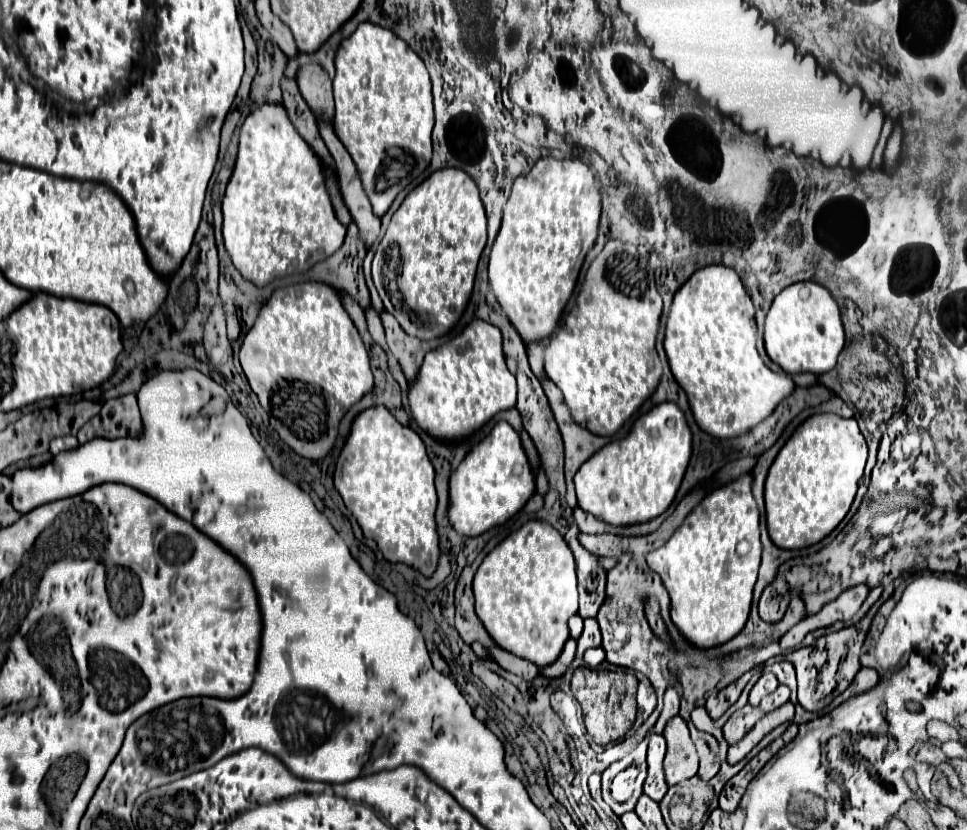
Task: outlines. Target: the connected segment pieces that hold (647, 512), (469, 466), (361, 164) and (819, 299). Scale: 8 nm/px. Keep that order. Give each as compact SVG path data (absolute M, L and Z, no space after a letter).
M662 401L656 407L652 407L646 415L636 419L630 433L622 441L608 443L578 469L574 477L578 505L610 525L634 525L634 523L652 521L658 515L662 515L674 501L684 471L688 467L690 453L692 453L692 435L684 413L676 403Z
M498 421L494 429L472 447L450 477L448 519L458 535L478 537L494 525L506 523L534 493L534 479L520 445L518 433L506 423Z
M364 21L348 39L340 43L340 49L336 53L334 101L334 131L358 167L364 191L372 201L374 213L382 217L390 209L396 195L430 165L434 107L428 69L404 39L400 39L390 29Z
M814 281L794 283L786 287L772 303L766 325L764 345L768 357L780 365L786 373L826 373L836 365L838 353L844 347L844 327L840 309L830 291Z

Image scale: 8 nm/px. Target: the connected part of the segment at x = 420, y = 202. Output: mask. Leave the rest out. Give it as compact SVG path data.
M440 169L432 173L424 183L420 183L414 191L406 195L398 211L392 215L392 221L378 249L388 249L390 245L396 245L400 249L402 269L396 283L402 295L402 303L394 305L388 299L388 293L382 289L386 311L392 313L402 325L402 329L412 337L418 337L424 341L442 337L460 319L470 299L474 277L476 277L476 265L486 245L486 215L484 215L484 207L482 207L474 179L462 169Z

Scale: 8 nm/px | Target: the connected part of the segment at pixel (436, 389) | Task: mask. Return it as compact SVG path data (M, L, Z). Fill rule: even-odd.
M474 319L452 341L428 351L418 375L408 383L408 401L420 429L436 441L460 441L498 411L512 409L516 403L516 379L506 365L500 329Z

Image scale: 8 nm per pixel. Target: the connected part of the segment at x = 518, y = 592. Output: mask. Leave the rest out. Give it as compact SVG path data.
M528 521L496 545L474 577L476 615L506 651L546 667L568 641L568 619L578 613L576 565L562 535L546 521Z

